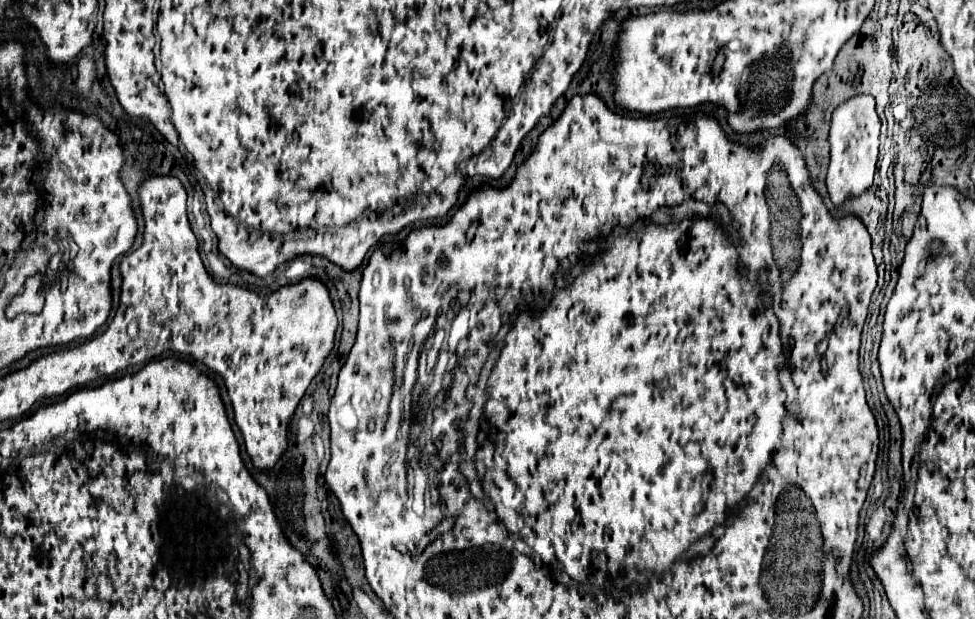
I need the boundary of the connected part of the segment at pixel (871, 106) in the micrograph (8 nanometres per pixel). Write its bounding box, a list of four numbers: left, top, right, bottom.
[826,95,880,207]

